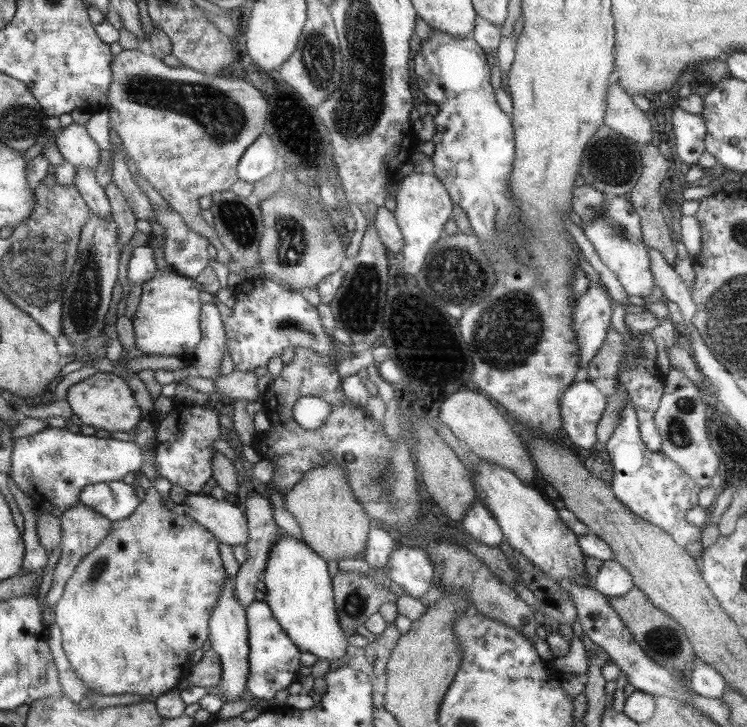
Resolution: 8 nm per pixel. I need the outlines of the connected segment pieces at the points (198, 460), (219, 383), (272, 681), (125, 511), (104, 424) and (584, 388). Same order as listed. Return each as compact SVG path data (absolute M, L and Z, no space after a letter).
M176 402L172 411L166 414L152 412L148 418L156 430L154 468L159 476L164 476L171 484L186 488L188 494L198 494L206 480L212 478L214 468L214 441L220 438L220 418L218 410L187 406Z
M234 370L215 380L216 392L227 401L249 400L254 402L262 394L258 391L258 377L254 371Z
M254 600L247 608L249 629L250 674L248 674L248 690L252 696L262 700L273 700L276 692L287 689L292 682L300 678L301 650L293 640L285 634L284 628L274 618L272 607L264 601Z
M124 481L90 484L84 488L81 501L112 522L125 520L140 504L134 486Z
M98 372L91 377L71 386L68 391L68 402L70 402L74 413L88 426L95 429L113 432L130 432L143 416L134 400L132 388L122 386L114 380L114 374Z
M582 376L562 394L562 426L568 440L582 448L592 448L597 440L598 423L609 404L609 397Z

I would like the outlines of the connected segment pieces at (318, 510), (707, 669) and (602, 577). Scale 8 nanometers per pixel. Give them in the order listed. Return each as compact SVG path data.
M338 464L308 470L298 485L284 495L286 510L294 516L303 540L326 562L364 558L372 524Z
M697 660L687 681L692 690L704 698L721 698L726 688L724 677L713 666Z
M614 560L603 562L593 586L608 599L626 594L634 587L632 576Z

